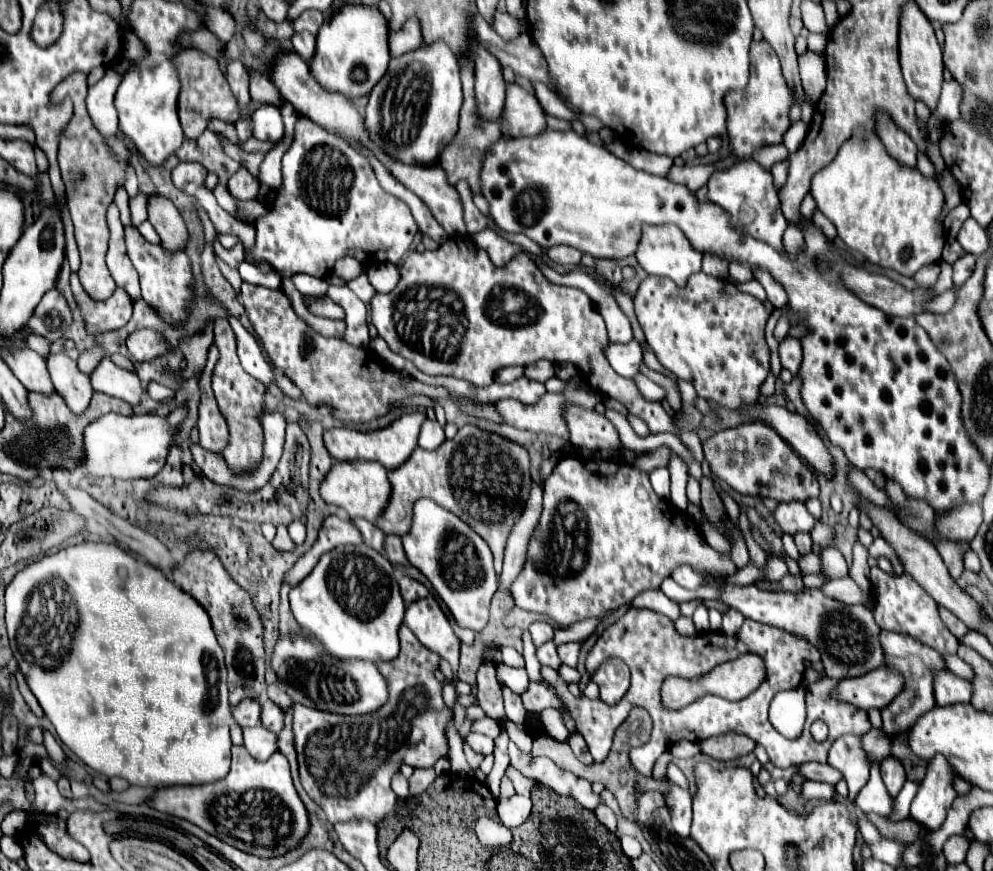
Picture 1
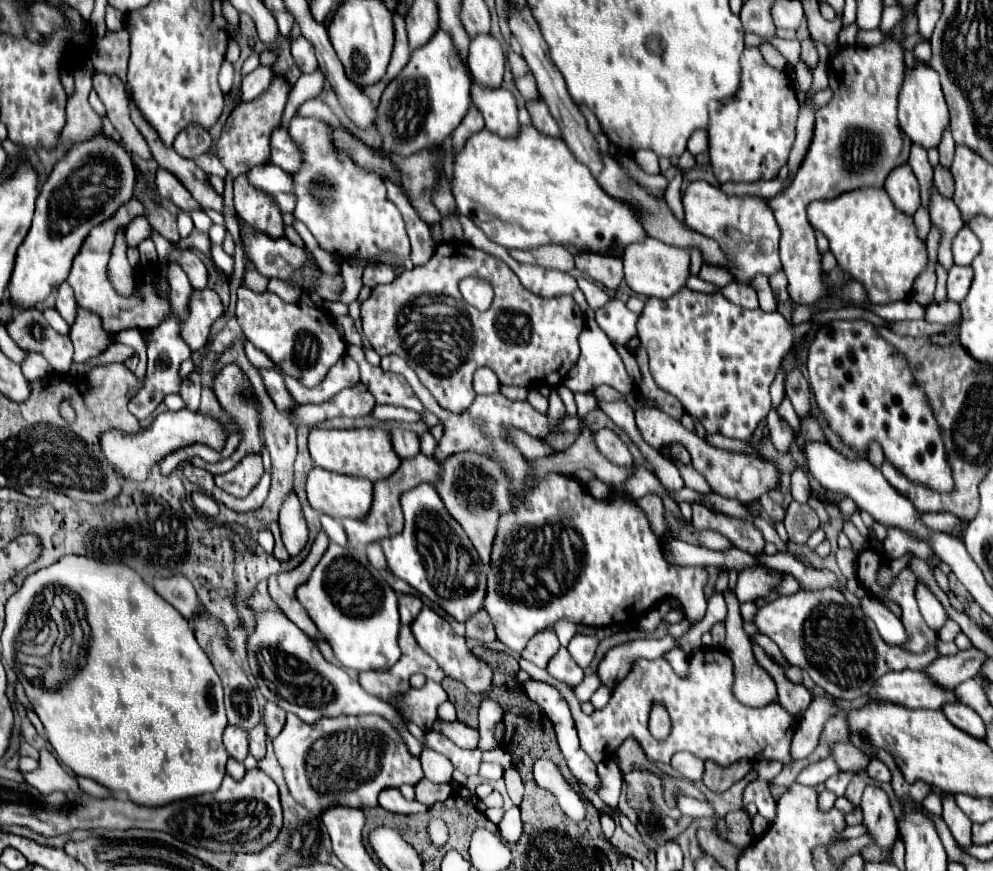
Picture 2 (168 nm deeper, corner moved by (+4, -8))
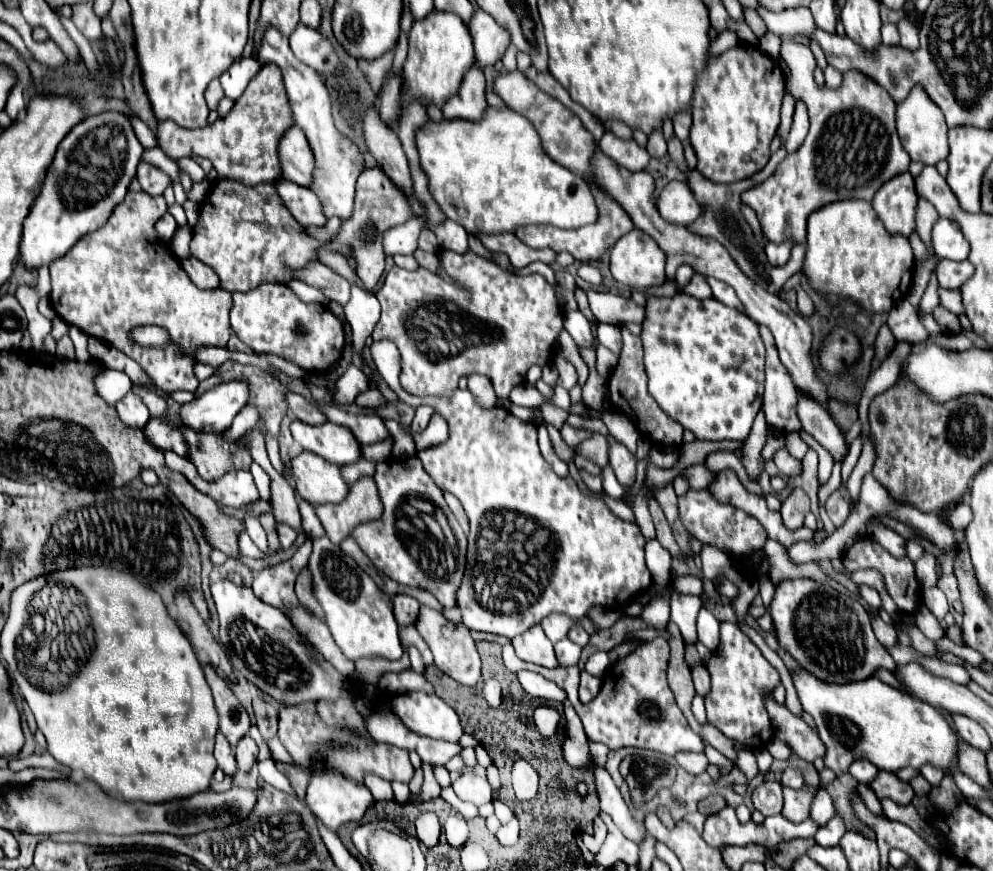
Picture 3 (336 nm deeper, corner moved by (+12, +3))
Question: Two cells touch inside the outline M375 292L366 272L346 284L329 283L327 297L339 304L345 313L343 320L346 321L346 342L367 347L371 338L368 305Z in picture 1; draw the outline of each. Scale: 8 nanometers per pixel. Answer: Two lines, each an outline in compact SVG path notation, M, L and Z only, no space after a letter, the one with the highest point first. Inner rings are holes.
M366 272L362 273L361 276L353 278L353 280L350 280L346 284L364 304L369 305L376 290L373 288L372 284L370 284L370 281L368 281Z
M329 283L327 297L331 298L335 304L339 304L345 313L346 342L356 346L367 347L371 338L369 334L369 311L368 305L364 304L347 284Z

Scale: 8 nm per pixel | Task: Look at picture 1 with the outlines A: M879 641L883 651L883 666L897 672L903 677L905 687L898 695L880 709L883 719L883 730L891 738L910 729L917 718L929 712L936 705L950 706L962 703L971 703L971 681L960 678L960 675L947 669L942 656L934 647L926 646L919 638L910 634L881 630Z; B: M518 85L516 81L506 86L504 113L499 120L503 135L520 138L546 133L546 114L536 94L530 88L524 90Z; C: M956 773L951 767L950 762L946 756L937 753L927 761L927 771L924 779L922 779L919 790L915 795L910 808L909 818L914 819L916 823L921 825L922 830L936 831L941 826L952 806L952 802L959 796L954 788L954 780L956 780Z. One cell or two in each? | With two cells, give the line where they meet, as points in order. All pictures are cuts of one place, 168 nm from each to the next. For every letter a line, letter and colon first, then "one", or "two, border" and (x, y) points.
A: two, border (946, 669), (934, 667), (931, 670), (933, 698), (937, 704)
B: one
C: one

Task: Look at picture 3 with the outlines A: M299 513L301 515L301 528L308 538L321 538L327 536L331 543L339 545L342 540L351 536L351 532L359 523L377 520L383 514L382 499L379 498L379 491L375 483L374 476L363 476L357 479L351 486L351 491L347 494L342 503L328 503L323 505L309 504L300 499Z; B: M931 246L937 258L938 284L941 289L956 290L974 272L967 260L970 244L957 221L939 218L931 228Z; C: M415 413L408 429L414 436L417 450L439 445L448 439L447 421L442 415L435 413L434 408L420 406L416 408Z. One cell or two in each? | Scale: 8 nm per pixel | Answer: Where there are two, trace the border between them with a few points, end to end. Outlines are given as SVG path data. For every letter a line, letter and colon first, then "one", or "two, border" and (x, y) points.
A: two, border (315, 506), (314, 509), (318, 520), (326, 535)
B: two, border (937, 260), (940, 258), (966, 260)
C: two, border (434, 411), (420, 432), (411, 432)

